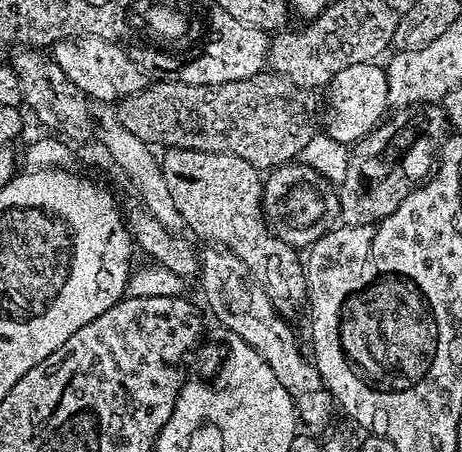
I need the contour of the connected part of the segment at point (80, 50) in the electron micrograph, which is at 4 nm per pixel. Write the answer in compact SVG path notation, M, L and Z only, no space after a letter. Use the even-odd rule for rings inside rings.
M75 36L74 38L62 38L53 44L50 55L53 62L62 66L62 74L78 86L78 90L84 93L89 101L112 100L119 102L127 96L133 96L146 87L146 74L143 72L127 51L120 49L119 43L94 38L93 36Z

